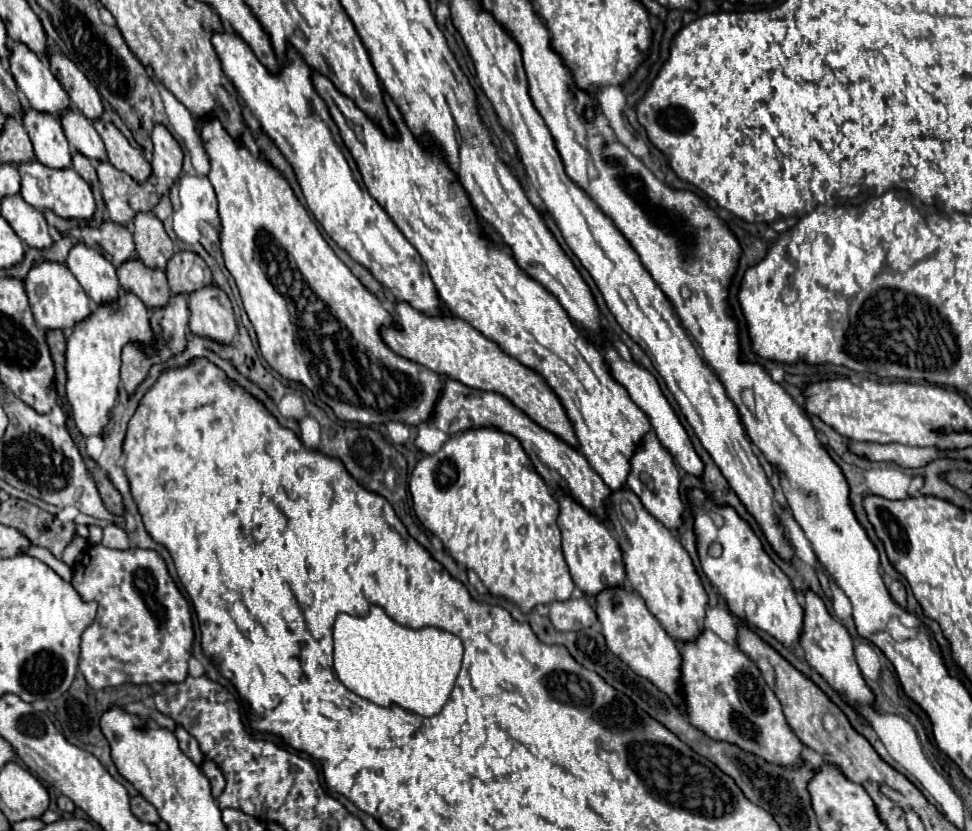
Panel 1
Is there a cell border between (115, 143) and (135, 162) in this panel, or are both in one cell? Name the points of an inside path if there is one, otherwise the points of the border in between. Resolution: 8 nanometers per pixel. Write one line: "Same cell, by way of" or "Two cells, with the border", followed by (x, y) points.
Same cell, by way of (134, 156)

